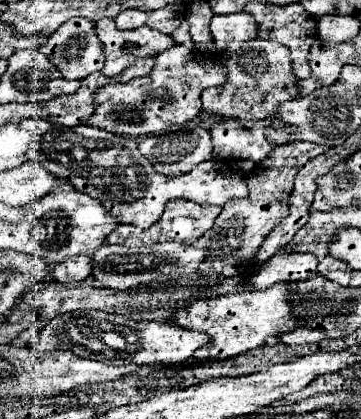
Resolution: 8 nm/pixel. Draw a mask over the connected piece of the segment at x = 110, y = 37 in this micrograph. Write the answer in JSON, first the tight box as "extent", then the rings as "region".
{"extent":[95,19,177,77],"region":[[[99,19],[95,31],[105,47],[107,59],[101,73],[107,77],[117,77],[139,57],[155,57],[177,45],[169,35],[155,29],[139,27],[133,31],[121,31],[115,27],[113,19]]]}

